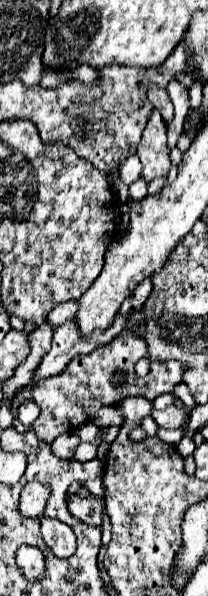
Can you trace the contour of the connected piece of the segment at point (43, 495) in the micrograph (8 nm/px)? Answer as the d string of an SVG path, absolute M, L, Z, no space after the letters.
M36 481L26 484L20 494L20 512L24 516L32 516L32 518L43 516L48 494L50 494L50 490L46 484Z

